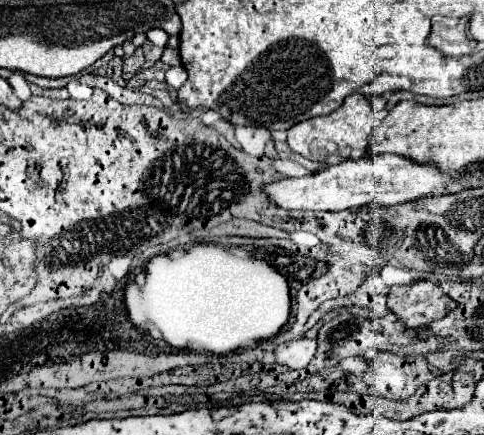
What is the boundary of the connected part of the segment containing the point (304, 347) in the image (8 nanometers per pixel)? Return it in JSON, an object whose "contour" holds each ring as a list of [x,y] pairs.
{"contour":[[[301,337],[301,339],[289,341],[289,343],[277,345],[275,355],[277,355],[277,363],[287,365],[291,369],[303,369],[309,365],[315,351],[317,351],[317,341]]]}

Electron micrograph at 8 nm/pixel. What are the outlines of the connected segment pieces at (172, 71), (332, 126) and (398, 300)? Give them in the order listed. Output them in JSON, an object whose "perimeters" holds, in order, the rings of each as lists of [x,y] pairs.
{"perimeters":[[[[181,65],[179,67],[169,67],[169,71],[165,75],[165,81],[167,81],[169,87],[179,89],[187,81],[187,73],[185,73],[185,69]]],[[[349,95],[341,109],[333,111],[331,115],[319,115],[307,121],[301,121],[287,129],[287,143],[289,147],[311,161],[329,161],[339,163],[349,159],[353,149],[365,149],[369,135],[381,125],[383,113],[375,111],[365,95]]],[[[419,279],[411,285],[393,285],[387,295],[387,307],[407,327],[421,327],[443,319],[457,303],[439,285]]]]}

